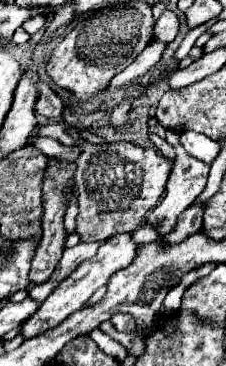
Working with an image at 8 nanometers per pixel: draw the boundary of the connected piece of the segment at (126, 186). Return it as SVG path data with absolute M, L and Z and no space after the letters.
M39 83L39 99L35 111L47 117L47 121L63 123L65 133L71 135L75 139L75 145L81 149L79 157L75 159L75 191L79 199L77 233L81 235L81 241L103 241L117 233L133 233L145 219L145 213L161 199L175 161L155 149L145 149L129 141L113 141L103 145L89 143L81 137L79 129L63 121L63 101L45 83Z

